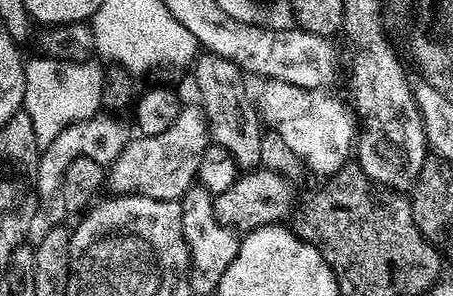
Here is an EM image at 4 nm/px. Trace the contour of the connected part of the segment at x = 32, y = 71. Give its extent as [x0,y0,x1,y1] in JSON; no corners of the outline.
[24,56,106,149]

